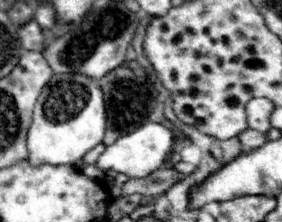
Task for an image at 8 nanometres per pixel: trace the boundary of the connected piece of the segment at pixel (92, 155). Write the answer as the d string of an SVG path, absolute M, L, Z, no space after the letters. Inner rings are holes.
M98 144L96 148L88 150L88 152L82 156L82 160L80 160L78 164L74 164L74 168L80 168L80 164L94 164L102 152L104 152L104 144Z

